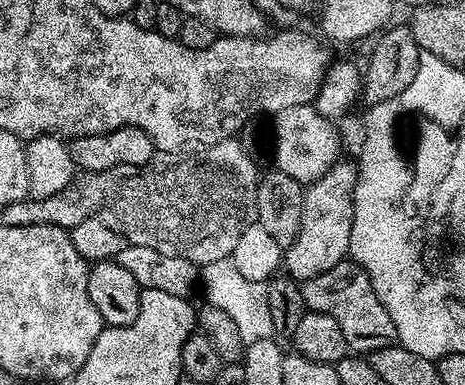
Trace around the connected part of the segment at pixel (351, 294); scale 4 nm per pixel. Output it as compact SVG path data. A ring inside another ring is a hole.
M346 258L330 272L304 281L301 284L301 293L308 311L331 314L331 318L339 322L339 327L343 329L354 353L372 354L397 344L397 331L395 322L391 322L391 314L383 310L383 302L379 302L367 274L352 259Z

